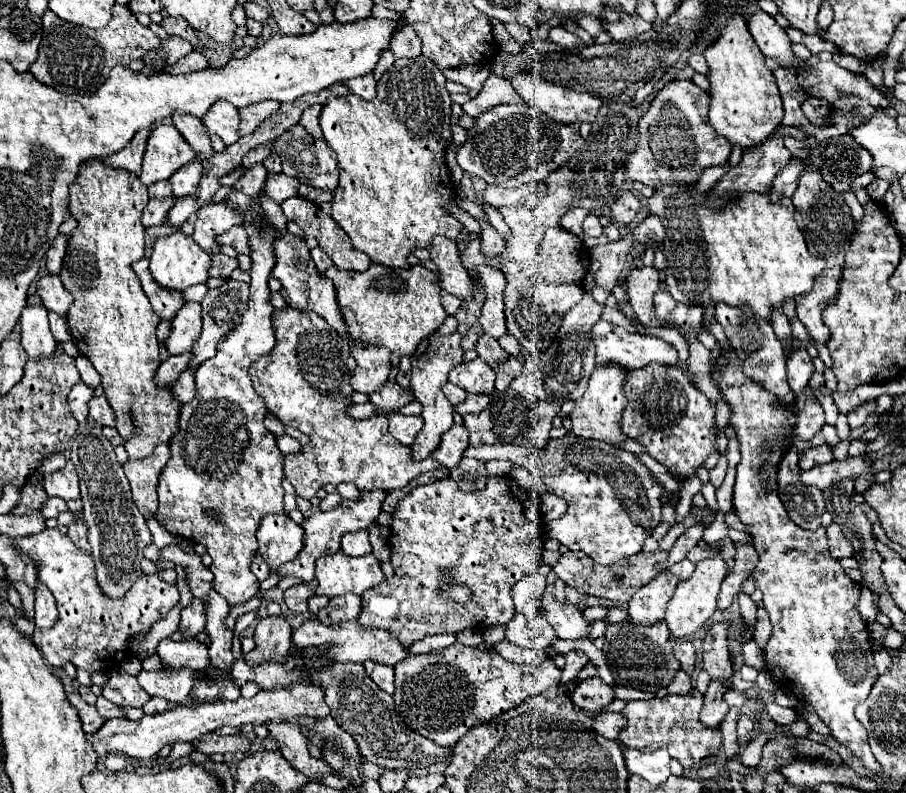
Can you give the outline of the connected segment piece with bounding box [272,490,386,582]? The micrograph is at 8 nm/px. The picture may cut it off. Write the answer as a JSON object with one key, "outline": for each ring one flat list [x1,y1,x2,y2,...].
{"outline":[[372,490,372,492,364,492,364,496,358,500,358,502,352,502,352,500,342,500,340,506,336,506,334,510,330,512,318,512,310,518,304,520,304,530,306,530,306,546,302,548,302,552,292,560,292,562,286,562,286,564,280,564,278,568,274,568,272,572,278,574,280,578,286,578,286,576,292,576,292,578,298,578,300,582,310,582,314,580,314,566,316,566,316,560,326,556,326,554,332,554,332,552,338,552,340,548,340,538,346,534,346,532,358,532,358,530,370,530,372,522,376,520,376,516,380,514,380,508,382,508,382,502,384,502,386,494,382,490]]}

